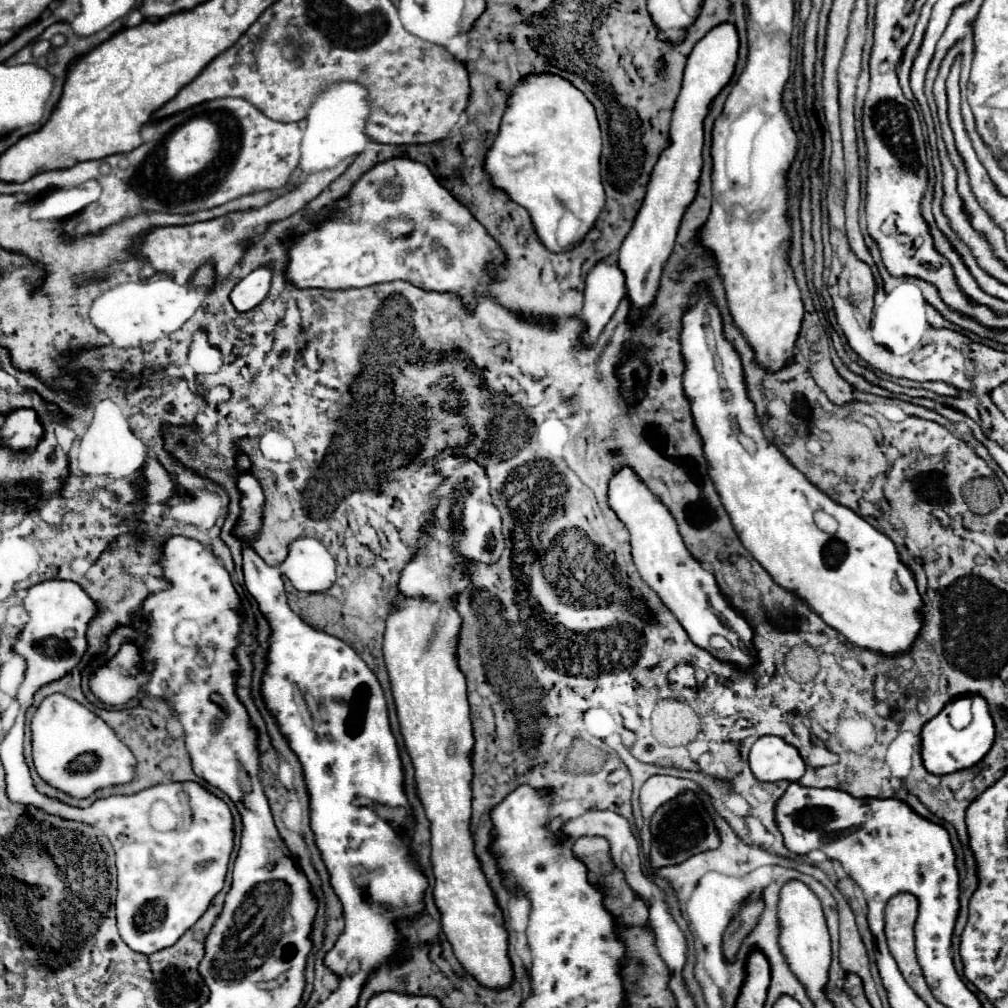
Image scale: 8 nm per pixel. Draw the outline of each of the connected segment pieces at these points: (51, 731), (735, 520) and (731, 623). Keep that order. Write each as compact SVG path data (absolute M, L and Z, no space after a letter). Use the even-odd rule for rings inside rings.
M51 695L39 705L31 723L31 733L37 773L49 785L77 799L89 797L97 789L133 779L135 757L129 753L129 749L117 741L115 733L105 725L105 721L65 695Z
M705 293L699 295L695 307L691 307L683 317L681 345L685 357L683 385L691 401L697 431L703 439L709 475L745 549L769 571L769 575L783 589L793 591L801 601L805 601L809 609L813 609L827 625L837 629L851 645L887 657L909 653L915 647L917 635L925 627L925 613L921 611L921 595L917 591L915 575L901 561L895 543L885 533L869 525L851 509L835 503L825 493L821 493L781 455L773 441L767 439L755 415L755 407L747 399L741 359L725 341L719 311L705 297ZM815 511L827 511L839 521L839 529L835 535L817 529L813 521Z
M621 469L609 483L609 505L619 519L627 525L631 535L633 561L641 573L641 579L659 595L669 611L679 619L689 639L709 651L715 659L735 665L737 671L751 671L757 663L757 649L753 645L753 627L749 621L731 607L729 599L721 593L719 583L711 571L707 571L683 545L677 531L677 523L671 513L661 505L645 483L631 471Z

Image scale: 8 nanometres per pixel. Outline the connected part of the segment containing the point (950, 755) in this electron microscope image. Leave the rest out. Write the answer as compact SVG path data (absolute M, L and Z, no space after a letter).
M973 697L973 721L957 731L951 727L949 723L949 707L945 707L937 717L933 717L931 721L927 721L921 729L921 757L923 757L923 765L929 773L933 775L949 775L961 769L971 769L975 767L991 749L995 739L995 727L993 727L993 719L989 715L989 707L985 703L983 697Z

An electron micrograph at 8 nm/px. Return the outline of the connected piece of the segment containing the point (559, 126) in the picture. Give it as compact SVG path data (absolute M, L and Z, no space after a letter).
M529 73L517 81L507 101L499 133L493 141L493 147L489 147L485 153L483 171L493 187L501 189L509 199L513 199L531 213L541 243L549 251L561 251L561 245L557 241L557 227L563 213L571 211L581 221L577 235L577 239L581 239L593 227L597 215L605 205L599 157L601 157L601 129L591 101L571 81L559 75Z

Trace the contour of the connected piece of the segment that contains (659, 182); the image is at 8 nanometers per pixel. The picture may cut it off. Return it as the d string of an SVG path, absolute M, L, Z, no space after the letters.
M725 21L725 23L715 25L701 39L693 47L687 59L681 93L677 97L673 117L671 117L671 129L669 129L671 143L661 153L659 161L653 167L643 205L635 217L635 223L629 235L625 237L619 249L619 267L625 273L627 297L633 303L633 313L631 313L633 319L637 319L643 307L653 303L663 265L673 251L679 223L685 215L685 209L693 203L697 195L701 169L703 169L701 151L703 151L703 141L705 141L705 117L715 97L723 91L723 87L733 77L735 65L737 65L737 53L739 53L737 27L735 23Z

